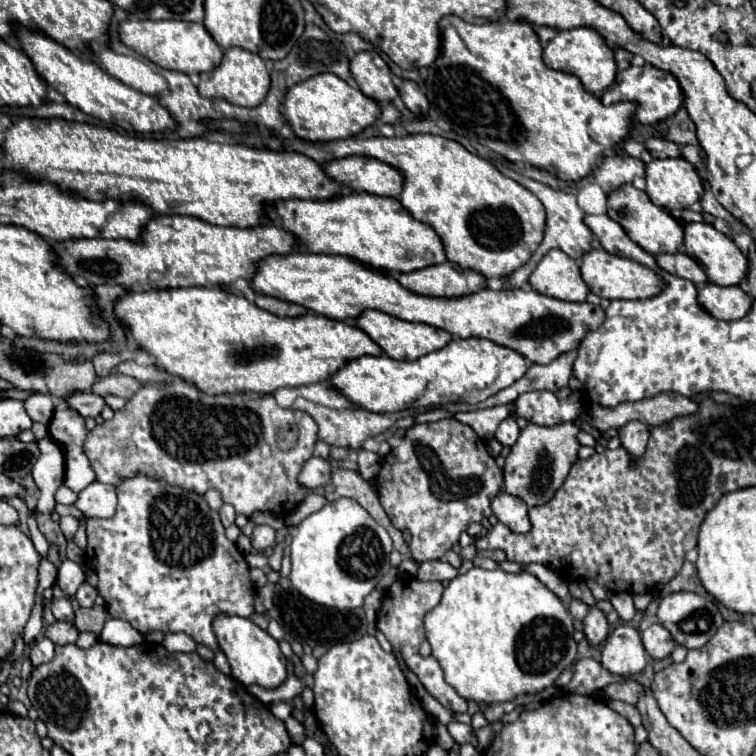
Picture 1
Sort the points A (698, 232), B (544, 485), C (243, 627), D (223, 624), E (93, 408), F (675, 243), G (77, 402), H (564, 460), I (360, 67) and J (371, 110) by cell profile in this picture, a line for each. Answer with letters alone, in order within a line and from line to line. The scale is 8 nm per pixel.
A
B H
C D
E G
F
I
J

